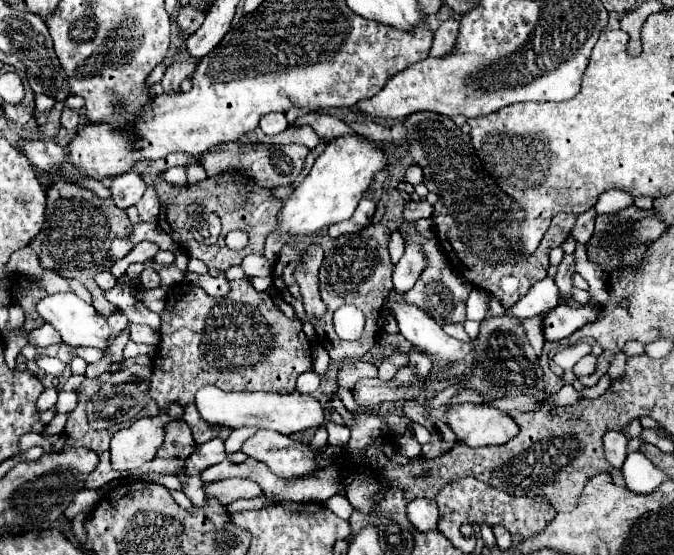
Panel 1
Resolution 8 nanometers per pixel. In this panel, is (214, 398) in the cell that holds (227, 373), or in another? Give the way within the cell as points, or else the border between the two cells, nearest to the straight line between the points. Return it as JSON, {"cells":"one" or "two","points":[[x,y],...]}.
{"cells":"two","points":[[216,426],[209,425],[199,415],[195,405],[197,391],[207,385],[215,385],[215,387],[226,392],[249,392]]}

